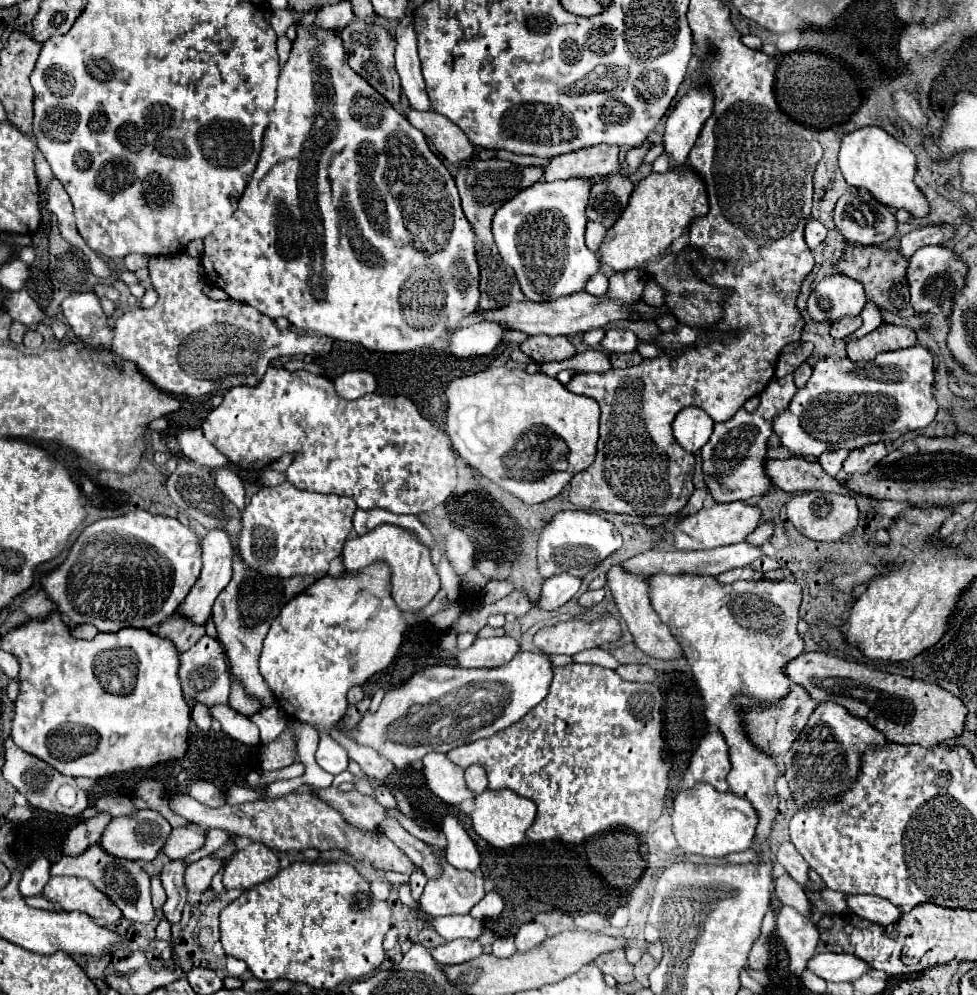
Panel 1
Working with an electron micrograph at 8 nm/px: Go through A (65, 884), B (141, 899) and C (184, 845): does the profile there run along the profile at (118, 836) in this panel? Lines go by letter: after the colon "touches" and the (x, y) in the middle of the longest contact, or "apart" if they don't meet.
A: apart
B: touches (115, 856)
C: touches (166, 840)

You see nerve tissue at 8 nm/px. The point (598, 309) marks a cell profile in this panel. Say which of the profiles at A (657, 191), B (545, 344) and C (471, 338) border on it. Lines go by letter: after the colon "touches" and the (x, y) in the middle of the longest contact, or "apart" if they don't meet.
A: touches (624, 270)
B: touches (549, 336)
C: touches (496, 323)

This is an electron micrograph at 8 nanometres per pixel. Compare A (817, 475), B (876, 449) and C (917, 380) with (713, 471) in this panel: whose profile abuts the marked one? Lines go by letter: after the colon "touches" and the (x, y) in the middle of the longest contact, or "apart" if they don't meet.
A: touches (766, 474)
B: apart
C: touches (782, 410)

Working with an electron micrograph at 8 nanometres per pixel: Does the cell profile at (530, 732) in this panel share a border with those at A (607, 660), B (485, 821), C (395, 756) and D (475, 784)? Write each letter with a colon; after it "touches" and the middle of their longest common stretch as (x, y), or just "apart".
A: touches (594, 664)
B: touches (521, 796)
C: touches (510, 724)
D: touches (483, 768)

